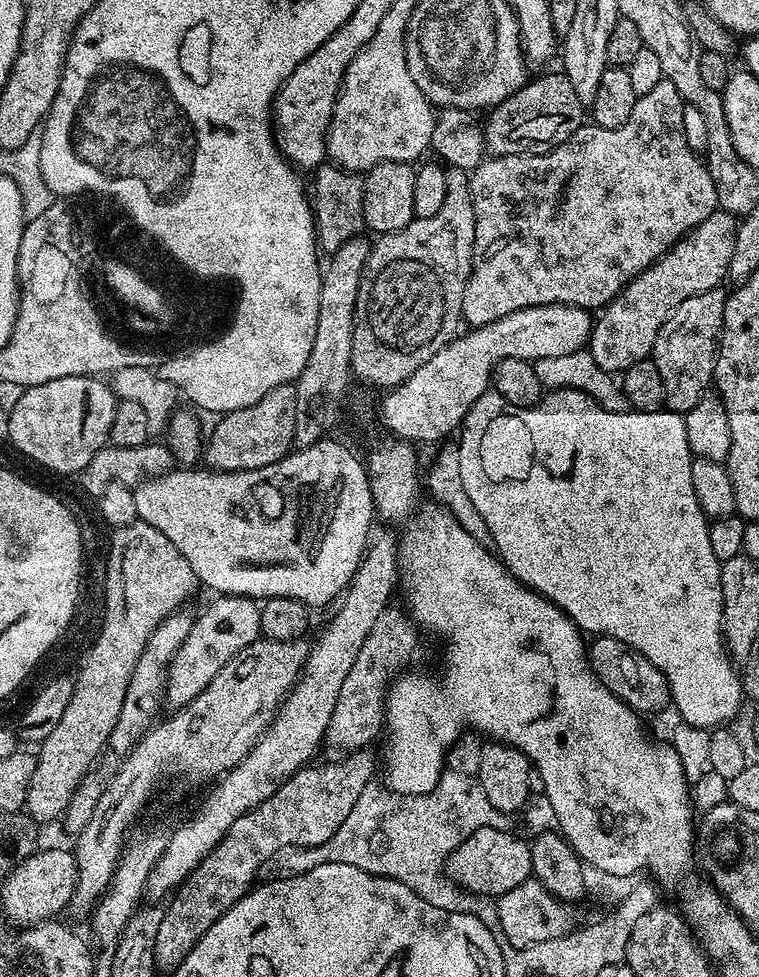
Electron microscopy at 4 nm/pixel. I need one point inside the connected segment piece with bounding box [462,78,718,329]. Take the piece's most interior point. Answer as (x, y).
(574, 224)

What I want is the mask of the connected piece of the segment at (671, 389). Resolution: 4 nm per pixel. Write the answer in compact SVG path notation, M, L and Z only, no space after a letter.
M723 287L706 290L706 294L698 294L682 302L682 306L678 306L672 313L672 317L660 327L660 333L656 335L656 341L652 343L650 359L658 366L658 374L662 374L662 386L666 386L664 402L669 412L681 414L689 412L706 395L713 383L718 341L724 327L724 307L728 305L728 296L724 291Z

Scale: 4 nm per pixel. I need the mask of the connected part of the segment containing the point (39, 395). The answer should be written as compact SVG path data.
M67 376L23 389L8 413L7 439L22 455L52 472L82 473L112 435L118 397L102 381L94 376Z

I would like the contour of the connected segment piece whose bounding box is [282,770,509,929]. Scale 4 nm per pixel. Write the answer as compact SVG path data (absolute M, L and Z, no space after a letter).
M451 770L445 771L440 777L440 781L425 796L410 796L400 798L388 808L388 800L384 796L371 796L365 794L358 798L354 810L338 826L334 838L330 838L322 846L317 848L293 848L285 851L282 856L284 860L283 871L288 874L314 870L314 866L322 866L330 862L342 862L346 866L358 866L358 870L366 870L375 876L390 878L410 886L414 894L418 894L430 906L438 906L444 912L469 912L472 916L477 916L488 928L495 929L498 925L498 914L496 905L491 899L482 896L473 896L471 892L465 892L453 882L451 875L446 871L446 865L453 852L460 843L474 830L497 827L507 829L509 827L507 815L498 813L494 806L490 806L490 798L482 790L479 779L463 776Z

